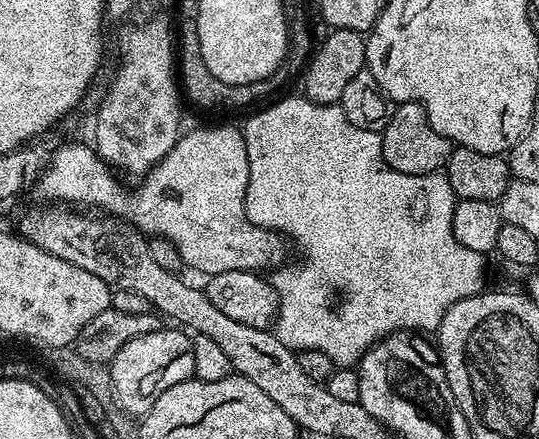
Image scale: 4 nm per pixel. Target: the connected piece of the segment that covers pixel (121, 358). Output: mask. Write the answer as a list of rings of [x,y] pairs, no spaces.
[[[161,329],[146,333],[146,337],[134,337],[134,341],[126,341],[126,345],[118,349],[110,364],[110,391],[119,410],[133,417],[143,416],[152,407],[152,402],[170,389],[170,385],[193,378],[192,339],[183,330],[172,330],[176,331]]]

